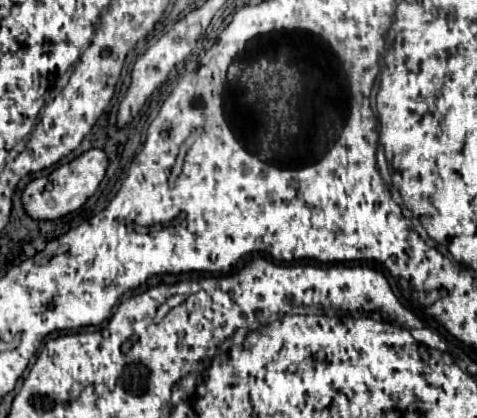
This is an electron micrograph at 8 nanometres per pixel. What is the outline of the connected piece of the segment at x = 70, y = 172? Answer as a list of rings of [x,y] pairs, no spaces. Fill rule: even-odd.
[[[88,150],[76,160],[58,166],[54,172],[48,176],[32,180],[24,192],[22,192],[22,208],[32,220],[58,220],[64,218],[66,214],[78,210],[98,188],[106,174],[108,158],[102,150]]]

